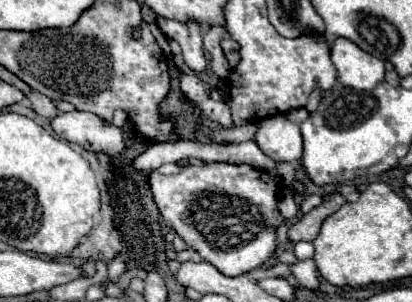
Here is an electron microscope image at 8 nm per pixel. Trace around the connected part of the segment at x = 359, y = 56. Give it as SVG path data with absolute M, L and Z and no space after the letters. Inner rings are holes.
M338 37L330 49L332 63L342 85L370 91L384 81L384 61L368 55L350 39Z

